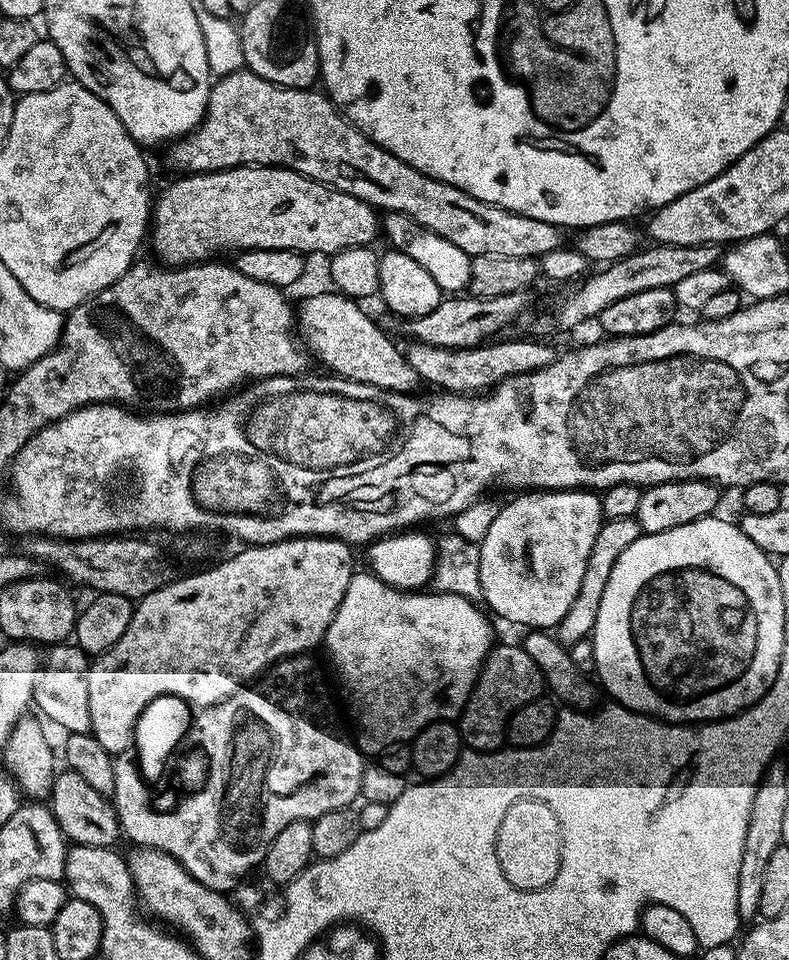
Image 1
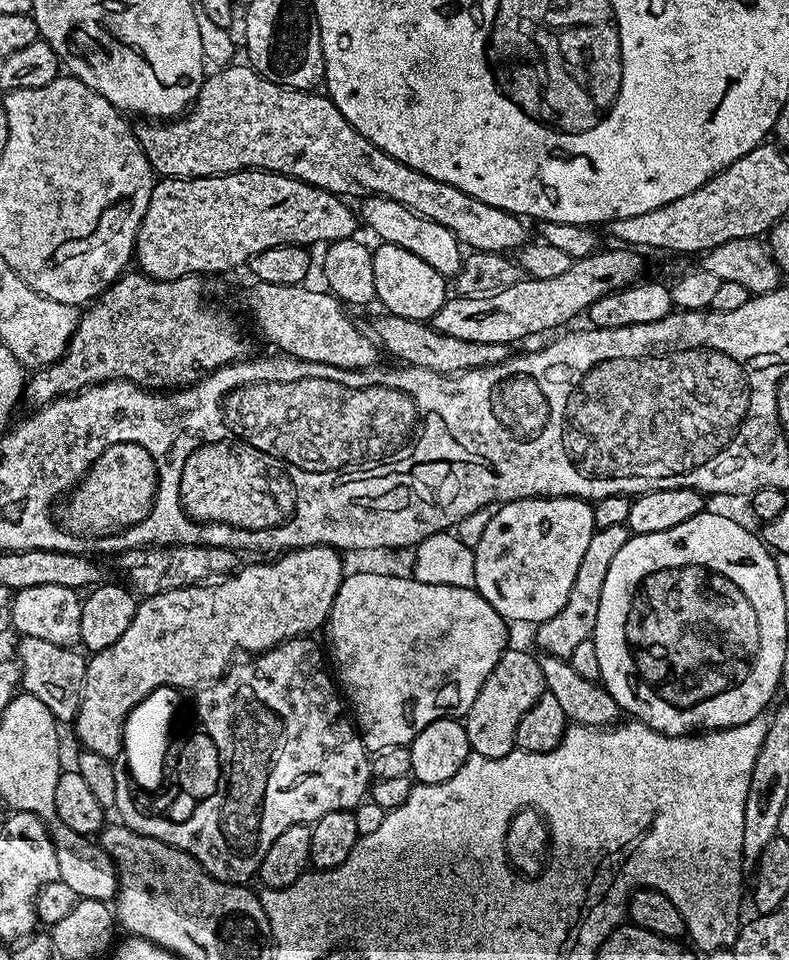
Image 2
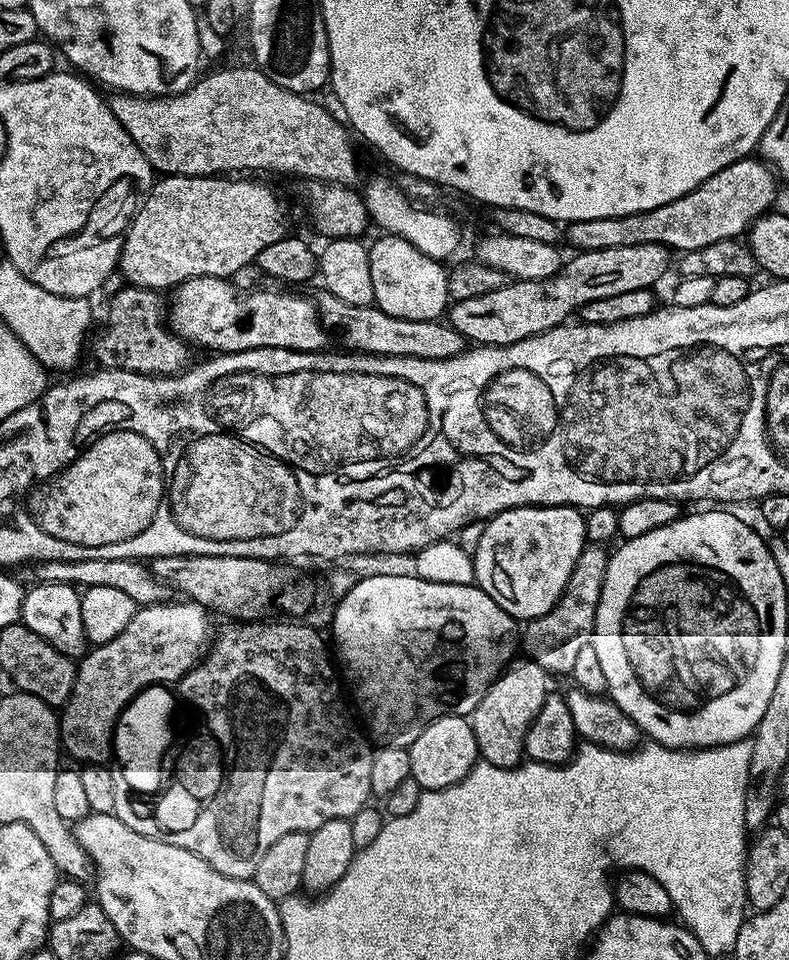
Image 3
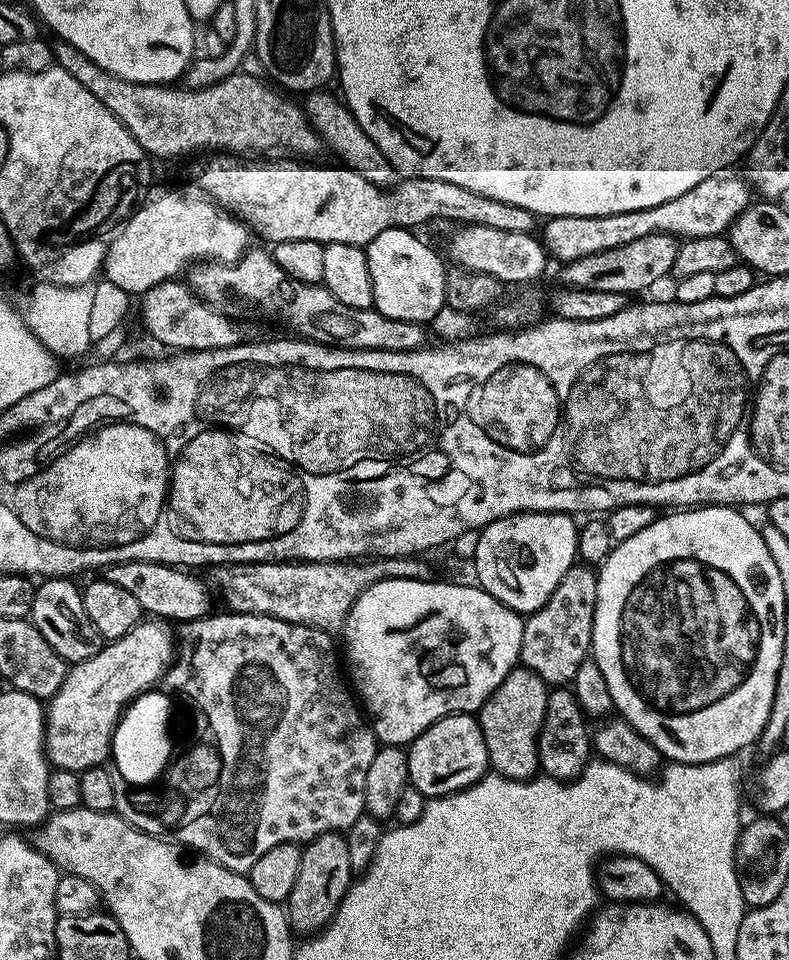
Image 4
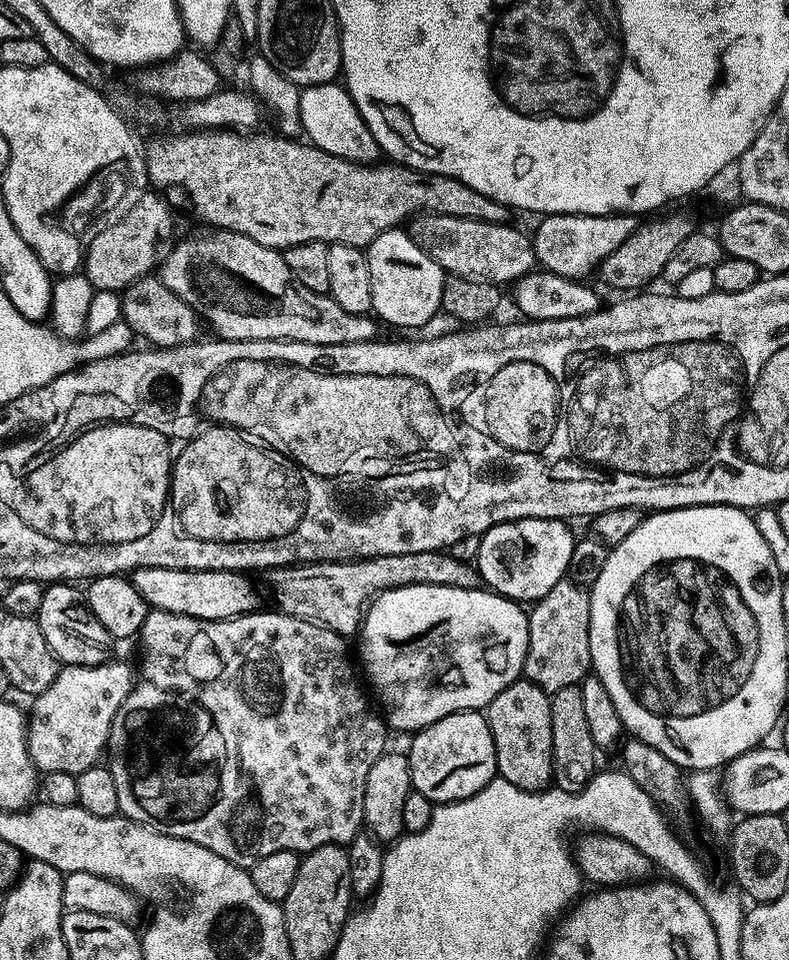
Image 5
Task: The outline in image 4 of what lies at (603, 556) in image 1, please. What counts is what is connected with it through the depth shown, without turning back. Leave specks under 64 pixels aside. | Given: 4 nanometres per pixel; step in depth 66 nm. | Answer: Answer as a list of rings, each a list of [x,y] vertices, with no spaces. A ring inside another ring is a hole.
[[[583,562],[573,564],[558,582],[554,594],[537,612],[527,613],[522,630],[520,664],[534,670],[550,686],[571,685],[578,666],[589,659],[592,651],[594,610],[598,602],[597,573]]]

